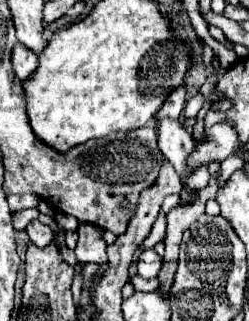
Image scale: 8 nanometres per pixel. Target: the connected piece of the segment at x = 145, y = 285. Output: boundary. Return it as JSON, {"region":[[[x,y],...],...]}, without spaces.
{"region":[[[137,274],[131,279],[131,283],[133,283],[135,291],[155,291],[159,287],[157,279],[141,279]]]}

